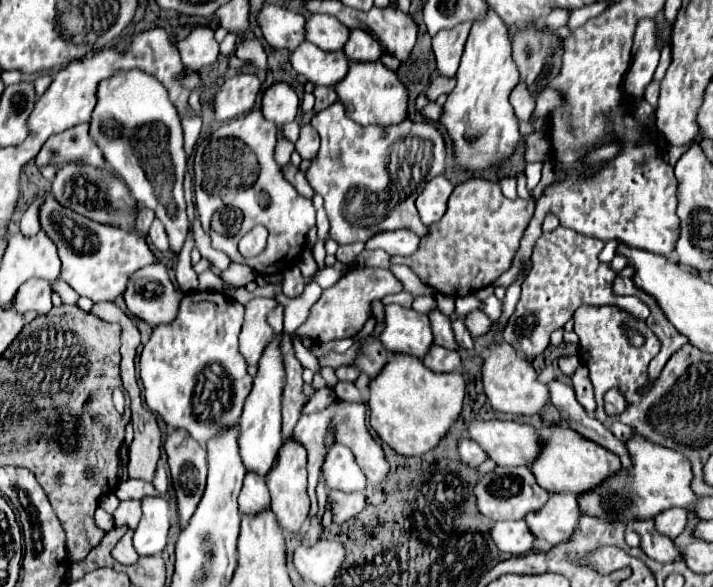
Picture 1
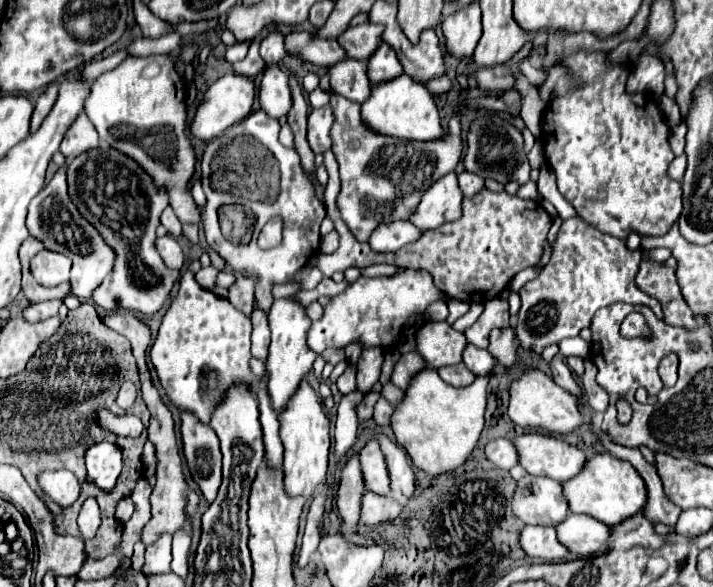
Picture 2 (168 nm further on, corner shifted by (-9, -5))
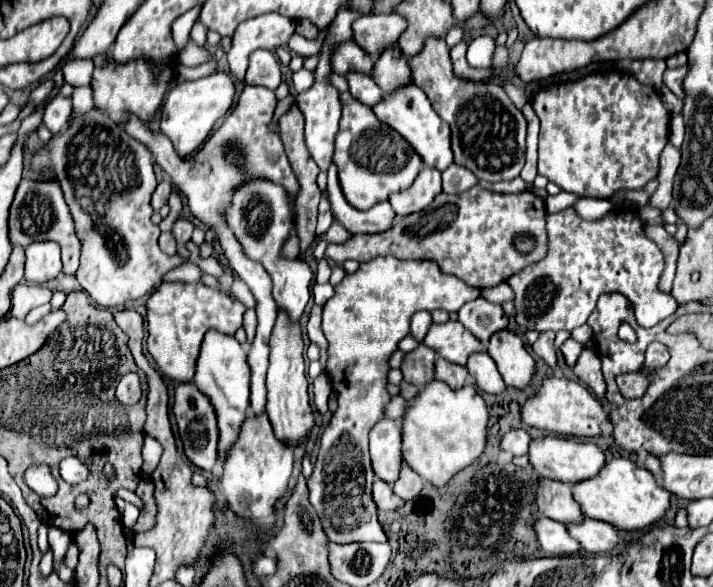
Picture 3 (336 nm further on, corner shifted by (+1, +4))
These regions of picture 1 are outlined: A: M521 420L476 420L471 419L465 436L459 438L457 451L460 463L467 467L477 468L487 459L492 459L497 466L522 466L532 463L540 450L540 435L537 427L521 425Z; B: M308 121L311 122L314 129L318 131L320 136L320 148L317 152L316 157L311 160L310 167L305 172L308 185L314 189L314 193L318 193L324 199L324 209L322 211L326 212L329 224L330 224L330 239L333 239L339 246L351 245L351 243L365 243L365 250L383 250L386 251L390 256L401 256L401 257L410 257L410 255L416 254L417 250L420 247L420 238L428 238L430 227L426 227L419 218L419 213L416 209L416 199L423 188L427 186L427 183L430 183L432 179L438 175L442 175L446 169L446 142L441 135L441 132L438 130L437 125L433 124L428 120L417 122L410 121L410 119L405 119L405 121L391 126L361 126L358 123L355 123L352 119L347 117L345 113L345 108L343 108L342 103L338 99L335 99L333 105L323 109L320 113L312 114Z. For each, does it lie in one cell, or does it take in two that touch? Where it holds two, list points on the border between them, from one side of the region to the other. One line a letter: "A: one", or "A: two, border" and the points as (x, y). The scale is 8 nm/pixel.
A: two, border (464, 436), (471, 438), (488, 458)
B: two, border (419, 238), (408, 229), (382, 230), (365, 243)

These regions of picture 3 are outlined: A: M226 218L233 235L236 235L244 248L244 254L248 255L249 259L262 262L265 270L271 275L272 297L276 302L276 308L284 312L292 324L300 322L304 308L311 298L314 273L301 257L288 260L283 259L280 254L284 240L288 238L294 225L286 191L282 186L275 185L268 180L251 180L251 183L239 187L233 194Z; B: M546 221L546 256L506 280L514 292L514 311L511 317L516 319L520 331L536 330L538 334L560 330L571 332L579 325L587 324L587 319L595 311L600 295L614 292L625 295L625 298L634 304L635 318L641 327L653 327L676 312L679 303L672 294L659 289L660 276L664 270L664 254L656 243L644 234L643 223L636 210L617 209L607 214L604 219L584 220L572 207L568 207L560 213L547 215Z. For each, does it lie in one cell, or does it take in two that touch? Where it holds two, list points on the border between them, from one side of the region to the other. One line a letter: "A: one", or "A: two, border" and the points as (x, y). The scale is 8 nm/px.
A: one
B: one

